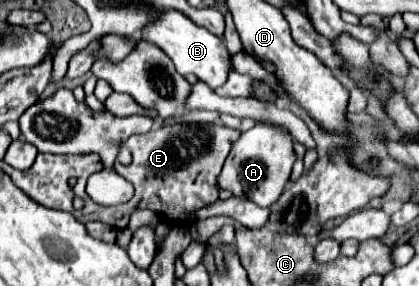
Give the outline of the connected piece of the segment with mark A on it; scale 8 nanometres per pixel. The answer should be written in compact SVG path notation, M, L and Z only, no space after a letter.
M263 121L255 123L255 127L241 133L237 143L233 143L233 151L229 151L219 175L219 187L231 191L235 197L249 199L259 207L269 207L281 197L283 187L289 181L293 163L297 161L293 145L293 135L283 125Z

